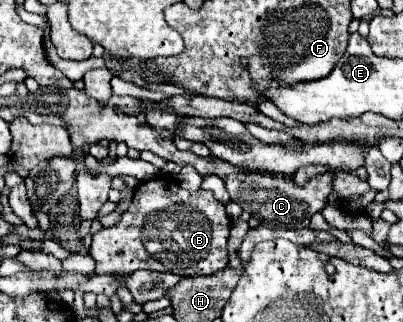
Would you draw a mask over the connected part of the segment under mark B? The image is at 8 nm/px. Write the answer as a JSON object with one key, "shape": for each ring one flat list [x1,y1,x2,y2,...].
{"shape":[[154,178,148,182,140,182,134,190,134,198,130,208,122,214,118,226,102,228,92,236,90,256,96,260,96,274,110,272,118,276,130,276,136,270,156,270,156,272,172,272,178,276,208,276,228,266,226,244,228,244,230,218,224,210,224,204,214,198,210,190,188,192,172,178]]}

